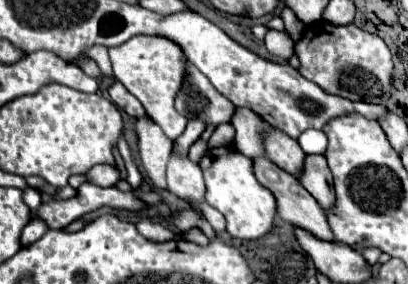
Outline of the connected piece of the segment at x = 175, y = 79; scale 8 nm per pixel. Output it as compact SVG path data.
M133 36L129 42L109 48L109 58L113 64L113 76L141 102L147 116L157 122L171 140L177 140L185 130L185 118L173 108L175 94L183 82L187 60L181 54L181 48L167 38Z

